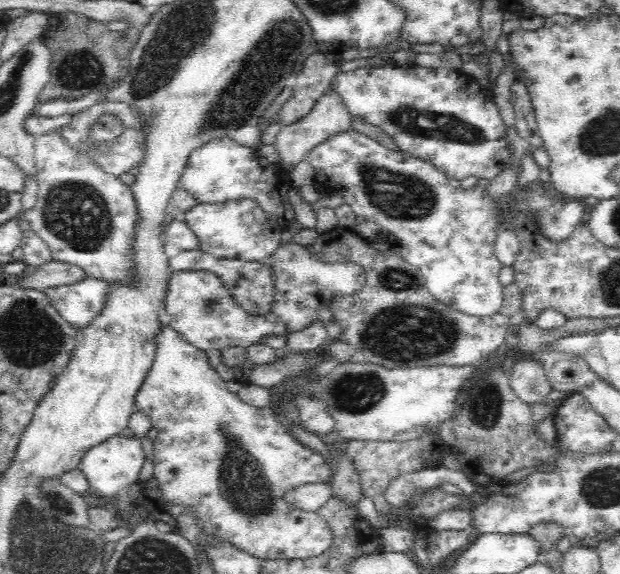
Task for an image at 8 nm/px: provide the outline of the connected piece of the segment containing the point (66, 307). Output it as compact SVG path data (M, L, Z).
M85 277L77 283L45 289L43 292L49 296L65 321L85 327L104 306L108 282Z

